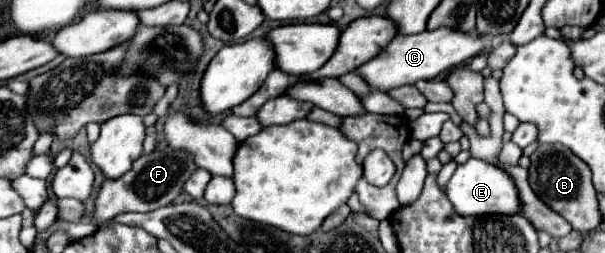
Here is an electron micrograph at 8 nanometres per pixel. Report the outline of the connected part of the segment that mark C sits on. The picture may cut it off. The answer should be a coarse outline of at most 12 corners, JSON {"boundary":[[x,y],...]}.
{"boundary":[[449,28],[395,36],[355,70],[389,92],[465,64],[485,40]]}

